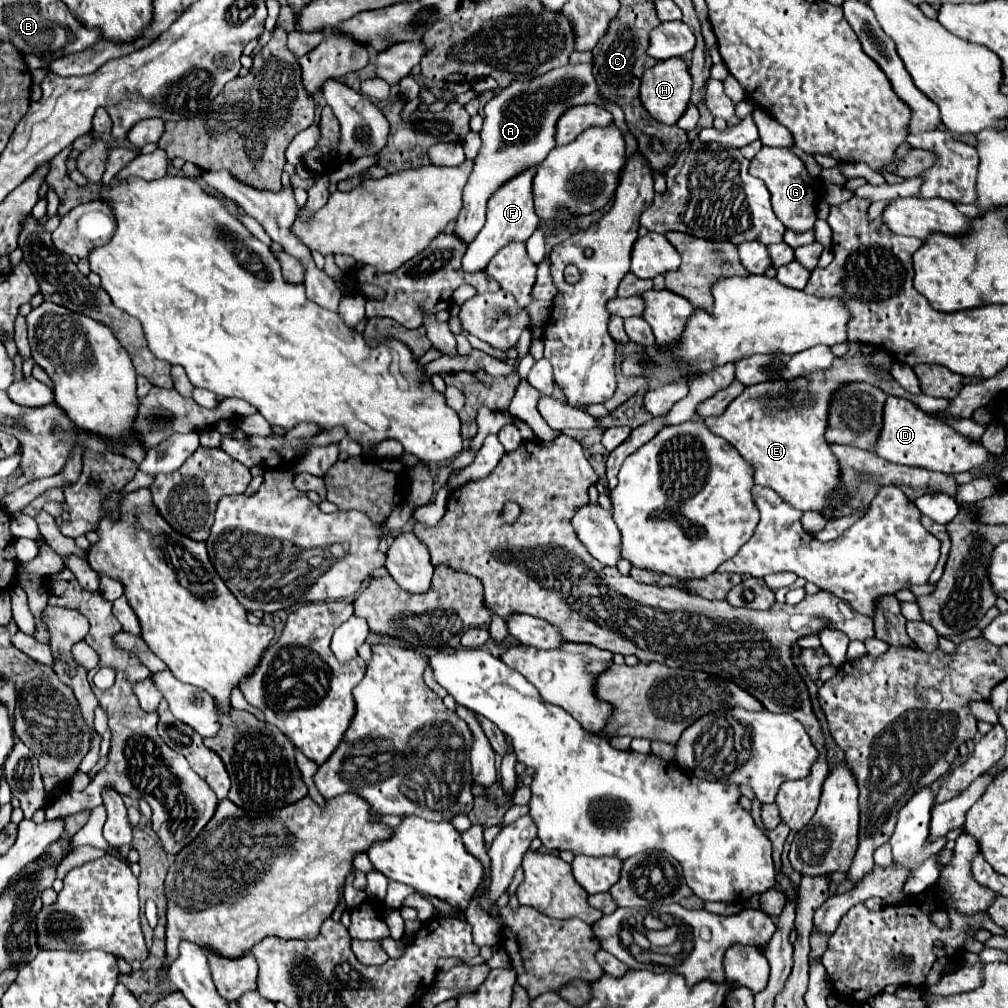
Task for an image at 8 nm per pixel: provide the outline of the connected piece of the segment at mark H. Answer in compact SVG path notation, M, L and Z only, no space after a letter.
M664 59L658 61L654 67L646 69L642 75L640 83L640 101L642 107L658 121L658 123L668 123L674 125L682 113L686 111L686 105L690 101L692 93L692 77L688 73L688 67L682 59Z

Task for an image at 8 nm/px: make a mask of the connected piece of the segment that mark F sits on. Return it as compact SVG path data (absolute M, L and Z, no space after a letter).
M536 165L520 171L506 183L502 183L494 195L488 199L486 207L486 225L478 233L478 237L468 245L468 251L462 259L462 269L466 273L480 273L486 269L490 259L512 241L526 241L534 229L538 227L538 215L534 213L534 195L532 195L532 179L536 173Z

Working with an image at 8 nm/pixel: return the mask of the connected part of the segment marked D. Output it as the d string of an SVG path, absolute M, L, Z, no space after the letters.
M888 395L888 399L884 403L882 429L874 443L874 453L892 463L924 467L924 469L942 471L948 475L970 471L972 467L982 465L982 461L988 459L988 455L990 455L980 443L972 443L970 439L962 437L948 425L942 425L942 421L920 411L912 401L900 399L894 395Z

